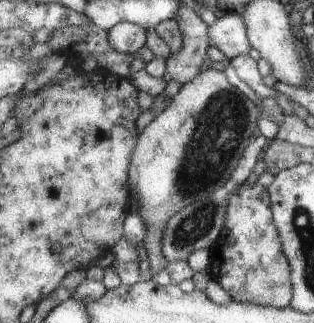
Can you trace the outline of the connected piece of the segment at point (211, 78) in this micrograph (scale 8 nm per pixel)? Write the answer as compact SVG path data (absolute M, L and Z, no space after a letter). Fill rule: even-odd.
M209 67L199 73L193 81L183 84L171 102L154 120L143 130L139 143L133 151L133 159L128 174L130 203L136 204L138 214L145 220L148 230L145 237L146 254L150 262L151 274L159 278L160 271L168 269L170 263L163 255L163 237L167 223L178 215L183 207L194 205L200 200L209 199L215 191L224 187L234 175L235 169L241 162L247 146L252 139L259 135L257 121L261 112L249 101L237 87L227 81L224 72Z

